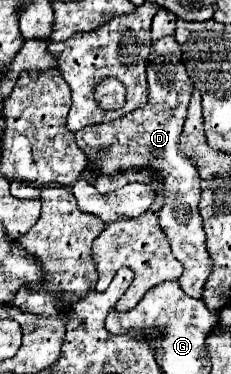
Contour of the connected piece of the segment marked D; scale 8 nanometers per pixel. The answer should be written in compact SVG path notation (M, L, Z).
M166 36L166 38L160 38L154 42L152 54L148 58L146 78L148 78L148 102L144 108L138 108L136 112L130 112L114 122L102 122L102 124L80 128L76 132L76 144L88 156L94 170L104 172L108 176L112 176L116 172L126 172L132 168L160 172L160 178L164 180L164 206L160 208L158 218L160 218L160 226L162 226L164 234L168 236L168 240L172 244L174 256L184 264L184 272L182 272L178 282L188 296L202 298L202 286L204 286L208 272L212 268L212 260L206 252L206 236L204 236L204 228L202 228L202 216L198 212L200 178L198 178L198 172L196 172L196 166L192 164L192 160L188 160L184 156L184 152L180 152L180 132L182 132L182 124L184 124L184 116L186 116L186 108L188 108L188 102L192 96L194 84L186 74L186 68L182 64L180 46L172 36Z

